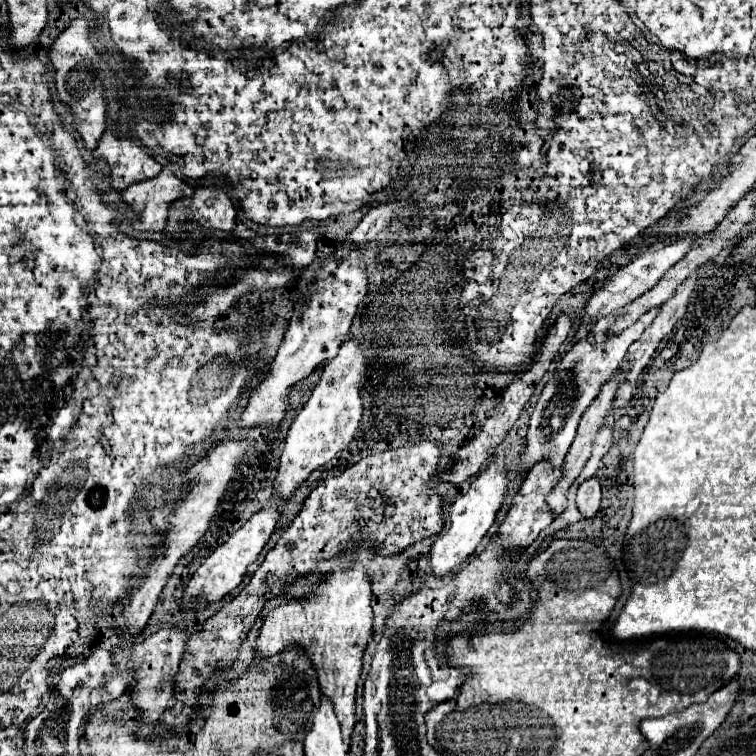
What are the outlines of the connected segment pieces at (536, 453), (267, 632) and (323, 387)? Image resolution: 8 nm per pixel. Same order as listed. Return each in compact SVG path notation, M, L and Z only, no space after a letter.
M652 307L650 311L640 315L638 321L630 329L624 329L616 335L608 335L608 331L602 329L604 323L600 321L600 325L596 325L592 329L592 333L588 333L584 339L576 341L572 345L572 349L564 353L562 361L558 363L558 367L552 375L554 381L546 383L546 387L534 407L534 413L530 415L526 451L522 455L522 467L530 469L534 463L538 463L544 457L550 457L554 465L562 465L562 461L570 449L570 443L574 441L576 427L578 427L582 413L592 403L592 399L600 393L602 383L606 383L610 379L610 375L620 367L620 361L624 359L628 347L636 339L640 339L642 331L652 323L652 319L658 315L658 311L660 311L660 307Z
M356 563L356 569L336 569L322 575L312 591L298 599L286 599L282 605L274 607L266 617L258 635L258 651L268 657L286 647L286 643L300 643L312 657L320 691L326 699L334 703L338 721L342 725L344 737L350 737L356 715L354 697L356 685L362 671L362 653L372 637L372 581L364 571L364 565Z
M344 339L340 345L340 353L322 369L322 379L314 387L304 409L294 419L280 457L274 489L284 499L288 499L316 467L330 461L354 439L358 423L362 419L362 377L366 373L366 363L368 359L364 343L356 339Z

